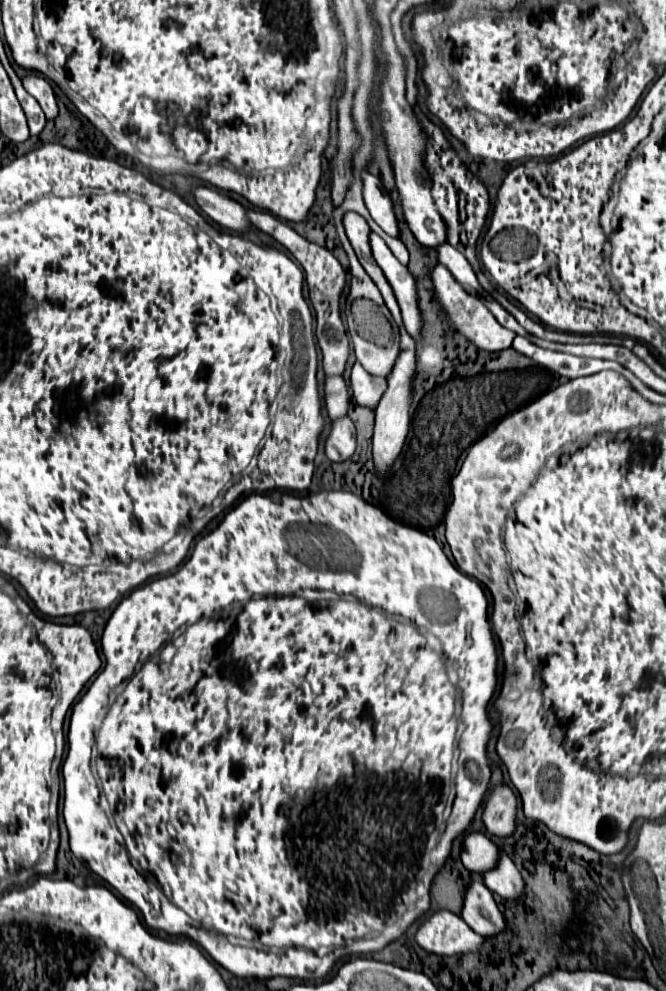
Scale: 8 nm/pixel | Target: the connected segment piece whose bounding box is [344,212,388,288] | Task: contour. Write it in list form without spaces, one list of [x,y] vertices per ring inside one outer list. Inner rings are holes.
[[[348,212],[348,214],[344,216],[344,228],[346,228],[346,234],[348,234],[348,238],[350,238],[350,242],[352,242],[354,250],[356,250],[356,254],[358,254],[358,260],[362,262],[362,266],[364,266],[364,270],[370,274],[370,278],[372,278],[380,288],[388,286],[388,282],[386,282],[386,278],[384,278],[384,274],[382,274],[380,266],[376,264],[376,260],[374,260],[374,256],[372,256],[372,250],[370,250],[370,232],[372,232],[372,230],[370,230],[368,222],[366,222],[360,214]]]

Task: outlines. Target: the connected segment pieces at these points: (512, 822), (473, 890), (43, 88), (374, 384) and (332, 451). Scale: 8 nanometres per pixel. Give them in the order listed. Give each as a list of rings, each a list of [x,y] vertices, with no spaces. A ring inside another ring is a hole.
[[[496,786],[490,790],[486,804],[484,804],[484,826],[490,834],[508,838],[516,830],[516,812],[518,802],[514,792],[508,786]]]
[[[472,882],[468,888],[460,916],[484,938],[494,938],[506,930],[504,914],[498,910],[492,892],[482,882]]]
[[[34,74],[26,76],[26,78],[22,80],[22,84],[24,84],[24,88],[38,100],[38,104],[42,106],[46,118],[48,118],[48,120],[54,120],[54,118],[58,116],[58,102],[56,102],[56,96],[54,96],[52,86],[50,86],[44,78],[34,76]]]
[[[356,362],[354,368],[352,368],[350,382],[352,382],[352,394],[354,394],[356,402],[360,406],[370,408],[374,412],[376,406],[378,406],[378,402],[380,402],[380,398],[382,398],[382,394],[386,392],[386,380],[368,374],[360,366],[360,362]]]
[[[350,418],[332,422],[332,430],[326,438],[326,456],[332,462],[346,462],[356,452],[356,428]]]

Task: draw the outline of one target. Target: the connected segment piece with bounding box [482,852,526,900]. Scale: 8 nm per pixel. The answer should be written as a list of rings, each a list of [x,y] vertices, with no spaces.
[[[502,852],[500,854],[500,862],[496,870],[486,872],[484,876],[484,884],[498,896],[506,898],[506,900],[520,900],[524,896],[524,888],[526,882],[520,874],[520,870],[516,868],[516,864]]]

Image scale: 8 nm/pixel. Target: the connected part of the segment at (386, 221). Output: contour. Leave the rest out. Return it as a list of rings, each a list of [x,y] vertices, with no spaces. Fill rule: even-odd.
[[[364,172],[362,182],[364,182],[364,202],[366,202],[372,218],[386,234],[398,238],[400,230],[398,230],[398,220],[394,214],[394,204],[392,204],[390,194],[388,192],[384,194],[380,178]]]

